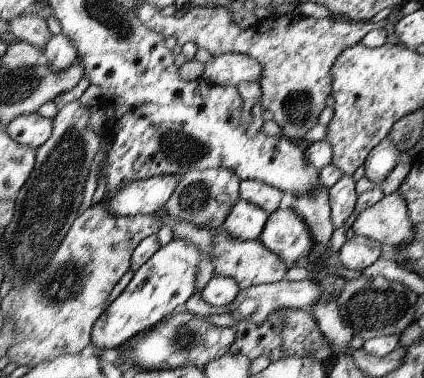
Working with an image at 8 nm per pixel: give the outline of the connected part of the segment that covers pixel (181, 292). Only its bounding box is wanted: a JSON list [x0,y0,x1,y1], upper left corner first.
[91,239,201,349]

